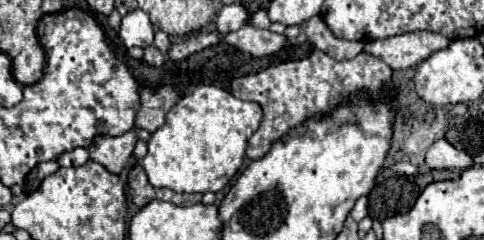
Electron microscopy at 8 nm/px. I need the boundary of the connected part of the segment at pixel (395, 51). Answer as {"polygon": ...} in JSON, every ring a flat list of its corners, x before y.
{"polygon":[[408,32,408,34,384,38,384,40,370,40,370,42,364,44,364,50,368,54,384,60,390,68,402,70,402,68,408,68,408,66,418,66,422,60,426,60,428,56,438,52,442,48,442,40,444,38,440,34,434,34,434,32]]}

